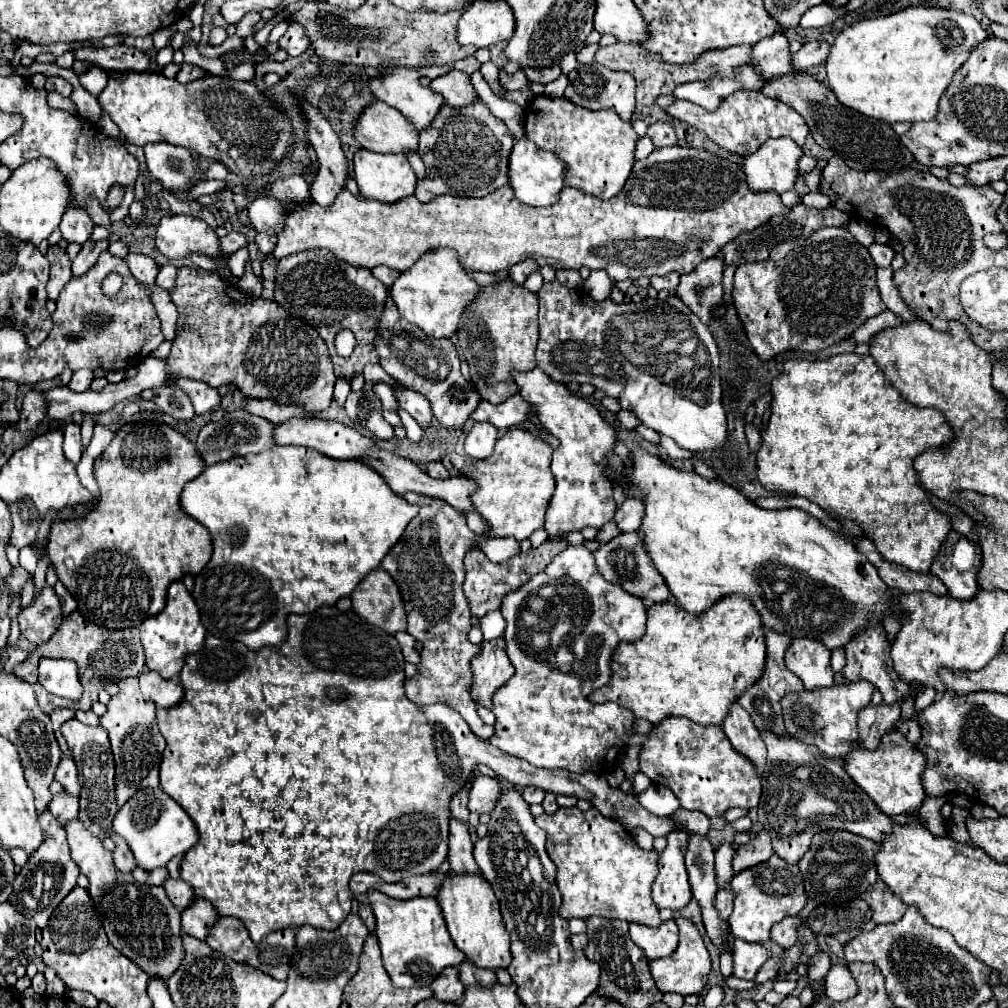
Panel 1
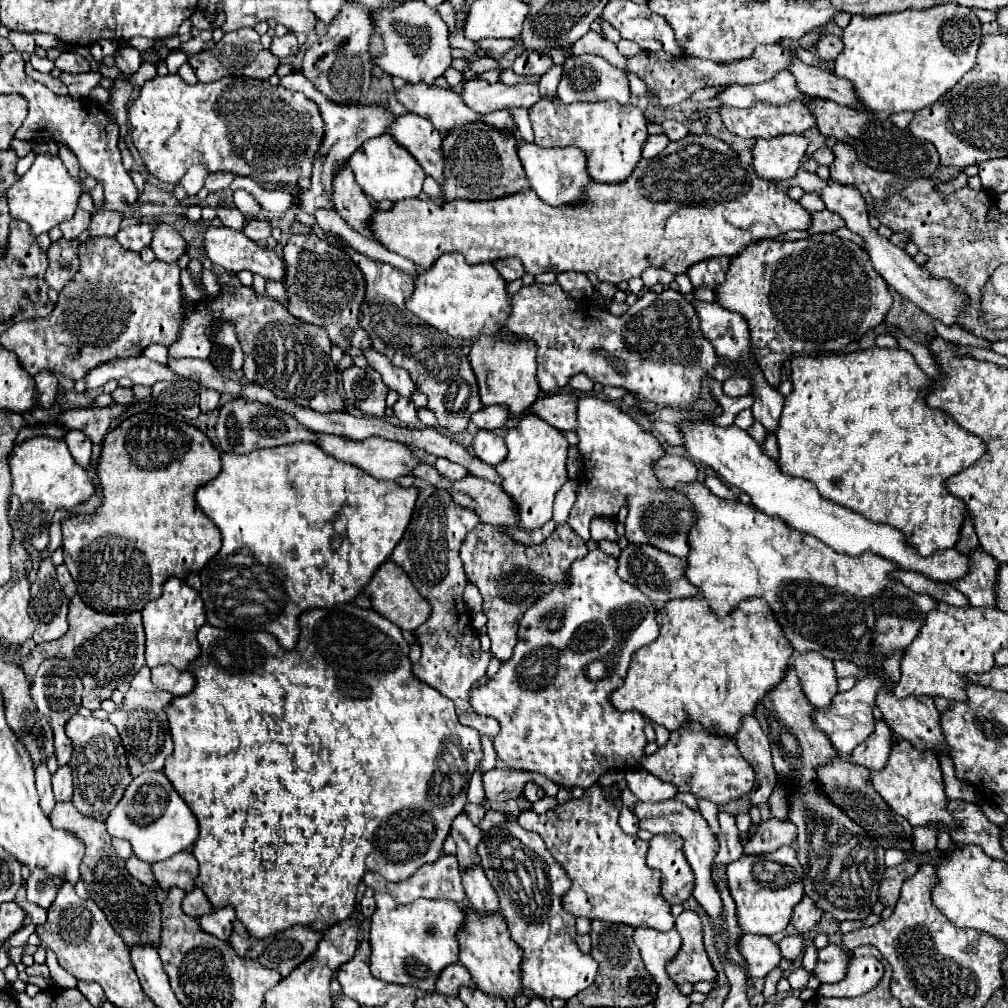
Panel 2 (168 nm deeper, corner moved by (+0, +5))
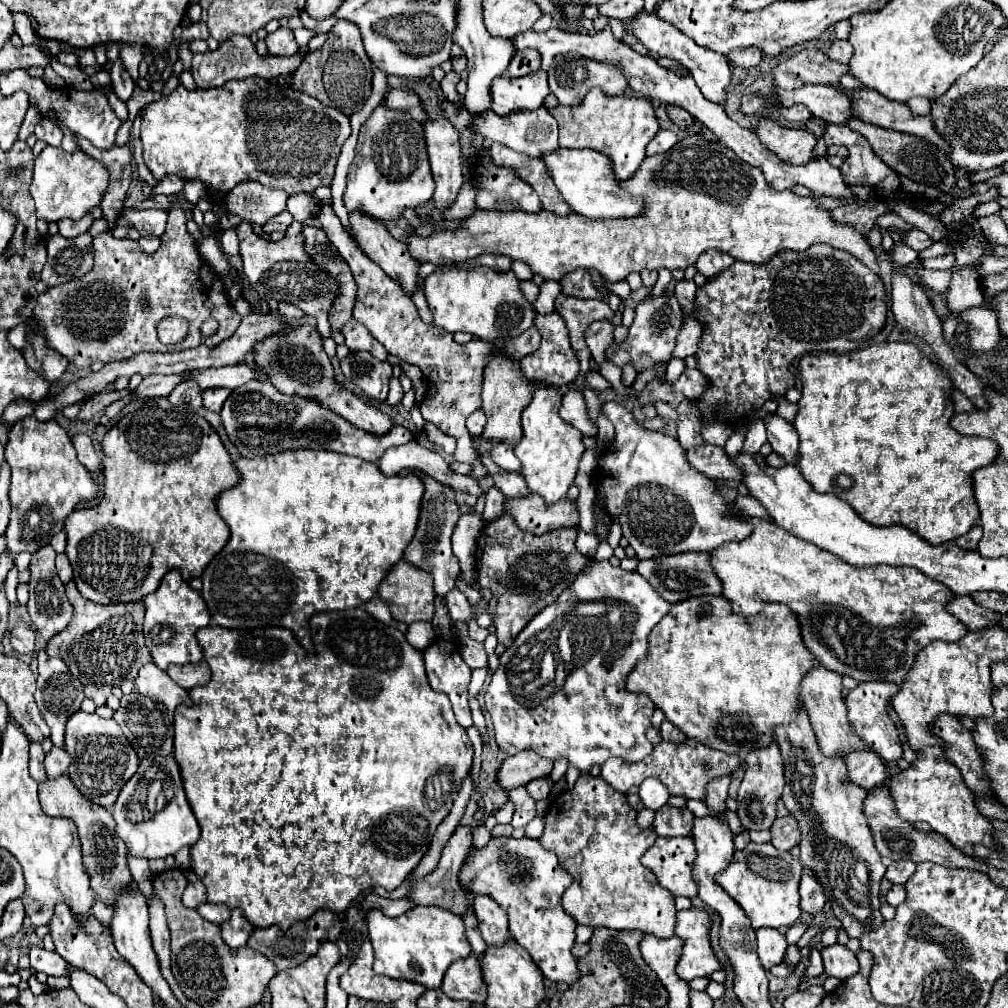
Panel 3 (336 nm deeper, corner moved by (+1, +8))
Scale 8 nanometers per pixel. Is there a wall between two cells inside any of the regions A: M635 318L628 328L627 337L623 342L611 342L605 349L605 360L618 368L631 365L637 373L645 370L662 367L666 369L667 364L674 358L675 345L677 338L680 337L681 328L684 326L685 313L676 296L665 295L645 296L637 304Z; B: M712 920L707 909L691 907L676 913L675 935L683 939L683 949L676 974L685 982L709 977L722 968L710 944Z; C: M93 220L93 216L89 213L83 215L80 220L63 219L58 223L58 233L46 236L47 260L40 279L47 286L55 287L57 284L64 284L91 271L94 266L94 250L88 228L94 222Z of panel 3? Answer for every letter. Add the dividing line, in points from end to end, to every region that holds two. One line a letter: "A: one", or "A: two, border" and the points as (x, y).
A: one
B: one
C: two, border (58, 232), (60, 235), (67, 237), (87, 232)

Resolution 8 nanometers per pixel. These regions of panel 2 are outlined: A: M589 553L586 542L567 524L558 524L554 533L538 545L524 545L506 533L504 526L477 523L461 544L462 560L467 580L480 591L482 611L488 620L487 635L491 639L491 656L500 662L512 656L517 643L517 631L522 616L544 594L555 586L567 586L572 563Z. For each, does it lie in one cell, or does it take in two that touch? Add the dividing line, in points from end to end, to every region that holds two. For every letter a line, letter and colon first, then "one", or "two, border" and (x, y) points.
A: one

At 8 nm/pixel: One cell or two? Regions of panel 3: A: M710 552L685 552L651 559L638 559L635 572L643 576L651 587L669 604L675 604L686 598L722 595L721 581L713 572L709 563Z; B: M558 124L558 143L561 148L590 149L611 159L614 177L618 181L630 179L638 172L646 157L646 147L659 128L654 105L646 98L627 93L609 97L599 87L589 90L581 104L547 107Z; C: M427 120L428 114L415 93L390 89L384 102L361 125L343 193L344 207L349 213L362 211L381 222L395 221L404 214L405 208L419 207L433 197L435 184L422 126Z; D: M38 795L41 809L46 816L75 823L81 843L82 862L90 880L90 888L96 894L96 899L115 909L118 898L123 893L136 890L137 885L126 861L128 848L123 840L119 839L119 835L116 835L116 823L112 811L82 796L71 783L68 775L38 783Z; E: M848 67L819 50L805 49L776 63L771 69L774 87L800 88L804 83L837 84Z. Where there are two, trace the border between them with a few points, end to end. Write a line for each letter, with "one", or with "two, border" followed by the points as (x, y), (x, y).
A: one
B: one
C: two, border (383, 102), (387, 107), (402, 110), (421, 123)
D: one
E: one

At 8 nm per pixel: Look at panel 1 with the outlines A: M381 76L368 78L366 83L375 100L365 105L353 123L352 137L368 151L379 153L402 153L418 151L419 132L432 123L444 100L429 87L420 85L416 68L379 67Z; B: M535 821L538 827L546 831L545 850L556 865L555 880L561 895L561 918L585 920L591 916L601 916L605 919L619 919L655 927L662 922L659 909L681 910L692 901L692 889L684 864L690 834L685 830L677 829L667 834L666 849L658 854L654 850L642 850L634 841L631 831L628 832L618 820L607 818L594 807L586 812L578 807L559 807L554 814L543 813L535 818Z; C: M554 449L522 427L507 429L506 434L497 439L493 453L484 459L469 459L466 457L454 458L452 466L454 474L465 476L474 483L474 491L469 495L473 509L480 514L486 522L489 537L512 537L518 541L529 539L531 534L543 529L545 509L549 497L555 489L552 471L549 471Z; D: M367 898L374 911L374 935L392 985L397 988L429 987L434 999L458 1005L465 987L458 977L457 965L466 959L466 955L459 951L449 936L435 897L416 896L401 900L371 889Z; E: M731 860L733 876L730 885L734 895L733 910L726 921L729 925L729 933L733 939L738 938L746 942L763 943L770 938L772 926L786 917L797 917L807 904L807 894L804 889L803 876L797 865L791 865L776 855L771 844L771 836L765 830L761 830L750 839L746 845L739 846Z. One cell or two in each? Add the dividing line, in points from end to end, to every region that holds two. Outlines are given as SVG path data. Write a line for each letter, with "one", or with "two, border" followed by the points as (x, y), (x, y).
A: two, border (375, 99), (380, 99), (395, 107), (418, 133)
B: two, border (659, 854), (657, 860), (658, 871), (650, 887), (652, 901), (659, 908)
C: one
D: two, border (456, 967), (453, 965), (445, 967), (429, 984), (429, 987)
E: two, border (774, 852), (768, 859), (747, 867), (735, 875)

